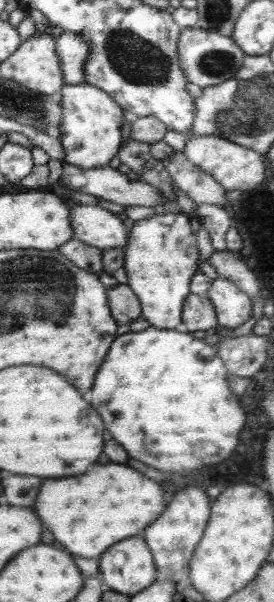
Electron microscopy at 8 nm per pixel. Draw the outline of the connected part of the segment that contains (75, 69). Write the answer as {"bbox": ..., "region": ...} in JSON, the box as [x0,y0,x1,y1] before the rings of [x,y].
{"bbox":[56,31,88,85],"region":[[[63,31],[56,39],[56,52],[60,56],[64,83],[76,85],[84,82],[84,63],[88,59],[88,47],[88,38],[76,32]]]}

